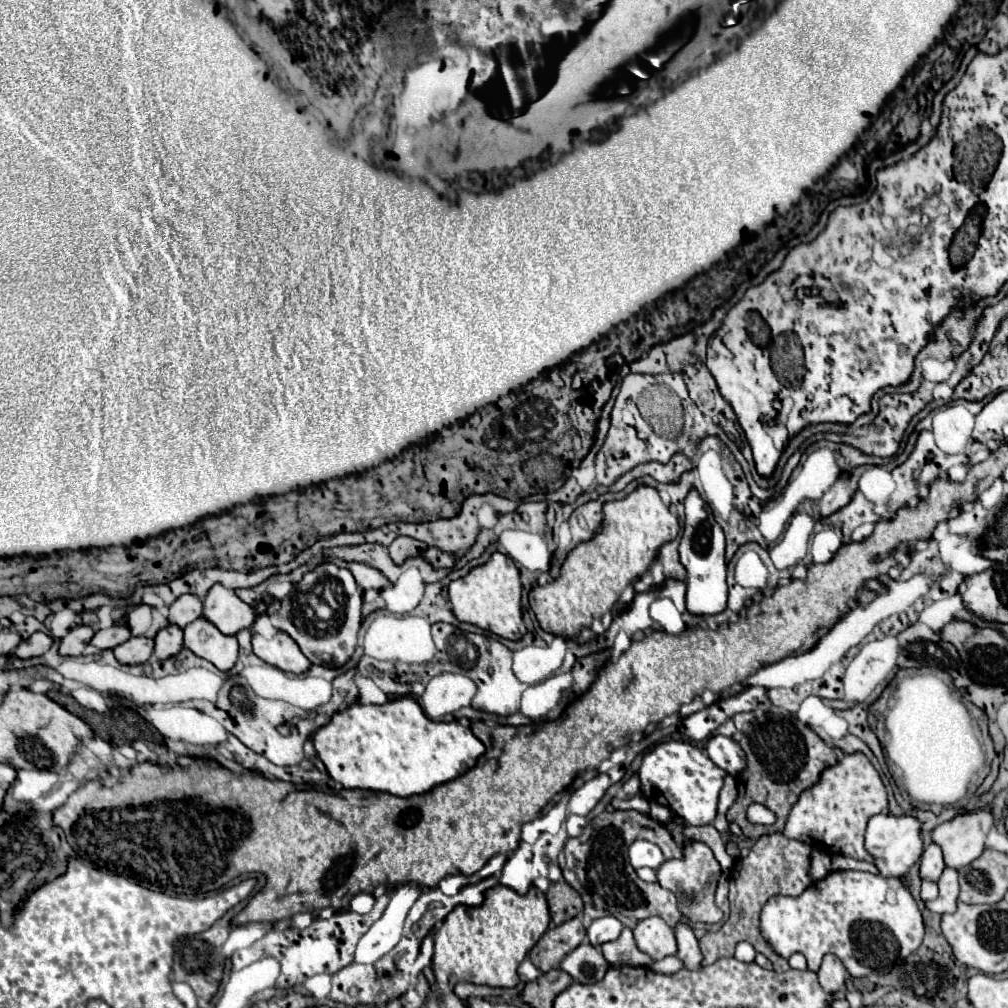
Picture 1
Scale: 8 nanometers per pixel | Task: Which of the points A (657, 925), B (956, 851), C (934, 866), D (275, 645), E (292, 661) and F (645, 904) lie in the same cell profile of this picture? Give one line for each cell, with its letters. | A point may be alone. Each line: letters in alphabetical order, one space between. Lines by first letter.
A
B
C
D E
F

